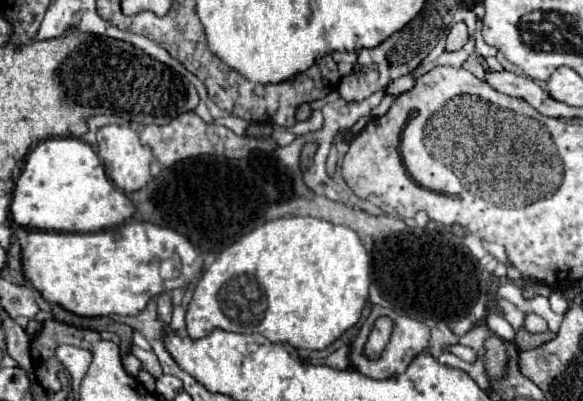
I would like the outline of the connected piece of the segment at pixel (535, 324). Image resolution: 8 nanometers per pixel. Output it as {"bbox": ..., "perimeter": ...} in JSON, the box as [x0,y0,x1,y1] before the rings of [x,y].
{"bbox":[524,314,548,330],"perimeter":[[[526,314],[526,318],[524,318],[524,328],[526,330],[548,330],[548,326],[546,326],[546,320],[542,318],[542,316],[538,316],[538,314]]]}

